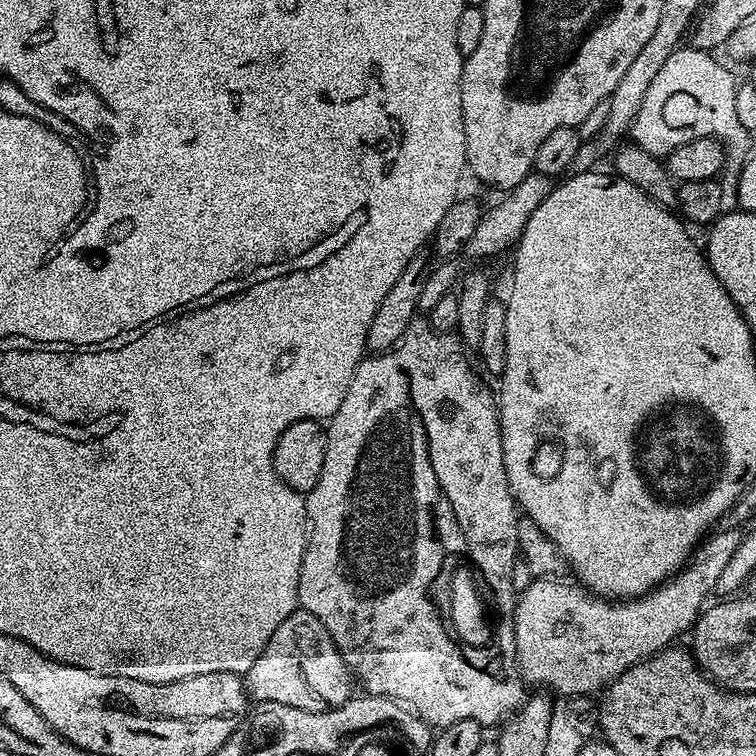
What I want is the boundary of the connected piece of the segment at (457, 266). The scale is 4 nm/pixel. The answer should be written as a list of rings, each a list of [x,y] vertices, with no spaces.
[[[531,172],[516,187],[507,191],[500,202],[496,203],[492,208],[486,208],[479,220],[478,227],[474,232],[470,242],[463,247],[461,255],[455,258],[448,258],[440,262],[429,271],[426,285],[422,288],[422,297],[419,298],[419,311],[427,314],[434,308],[435,303],[444,297],[459,283],[459,279],[464,275],[467,266],[466,260],[478,260],[482,256],[494,256],[517,243],[521,234],[524,232],[525,224],[529,220],[534,210],[542,204],[552,189],[552,182],[537,172]]]

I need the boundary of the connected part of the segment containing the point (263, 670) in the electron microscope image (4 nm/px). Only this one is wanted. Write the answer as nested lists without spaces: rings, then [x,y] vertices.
[[[303,610],[292,612],[270,634],[270,642],[266,642],[262,654],[254,658],[254,666],[243,673],[242,679],[244,690],[253,701],[282,702],[282,706],[298,706],[298,710],[311,712],[341,708],[354,692],[354,677],[334,638],[330,638],[330,630],[314,614]]]

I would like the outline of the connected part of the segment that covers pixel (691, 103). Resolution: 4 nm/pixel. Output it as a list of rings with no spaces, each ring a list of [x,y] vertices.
[[[680,46],[670,54],[662,65],[650,88],[645,94],[640,111],[633,121],[630,136],[634,143],[642,150],[646,150],[651,156],[667,157],[674,148],[681,148],[686,142],[694,138],[712,136],[720,141],[729,153],[736,152],[739,148],[749,147],[750,133],[738,122],[738,113],[735,112],[734,94],[736,93],[737,77],[732,77],[732,72],[727,68],[727,63],[719,64],[711,51],[691,46]]]

